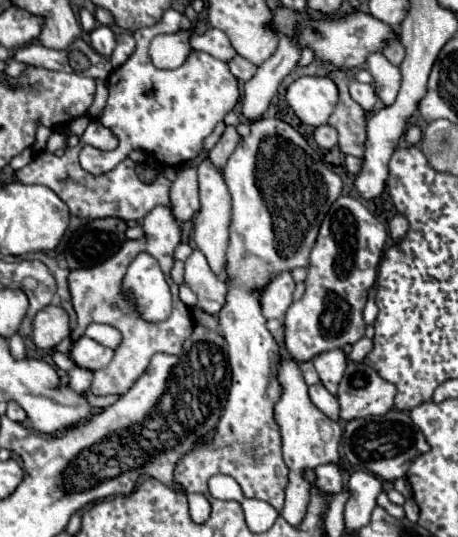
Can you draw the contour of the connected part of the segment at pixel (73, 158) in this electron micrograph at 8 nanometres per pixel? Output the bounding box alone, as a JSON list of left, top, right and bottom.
[16,120,170,222]

